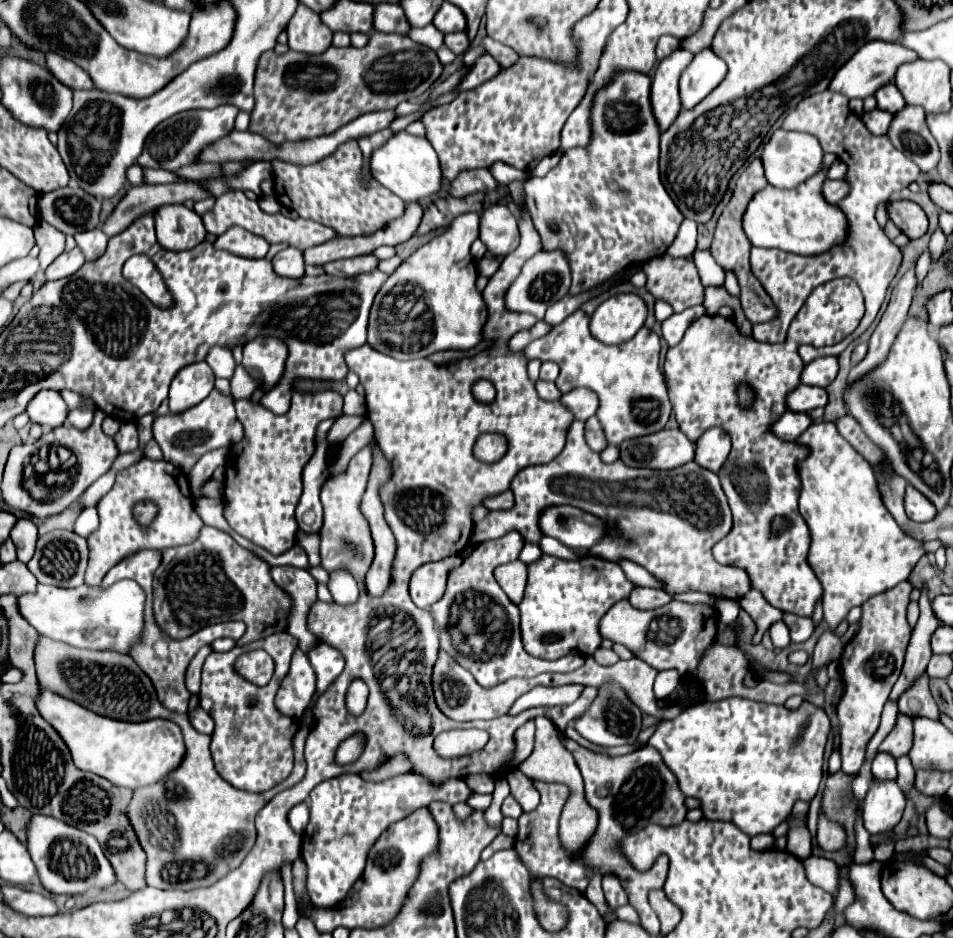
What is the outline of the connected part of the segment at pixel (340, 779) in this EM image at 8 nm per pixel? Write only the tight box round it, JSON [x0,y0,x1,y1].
[302,774,470,906]

